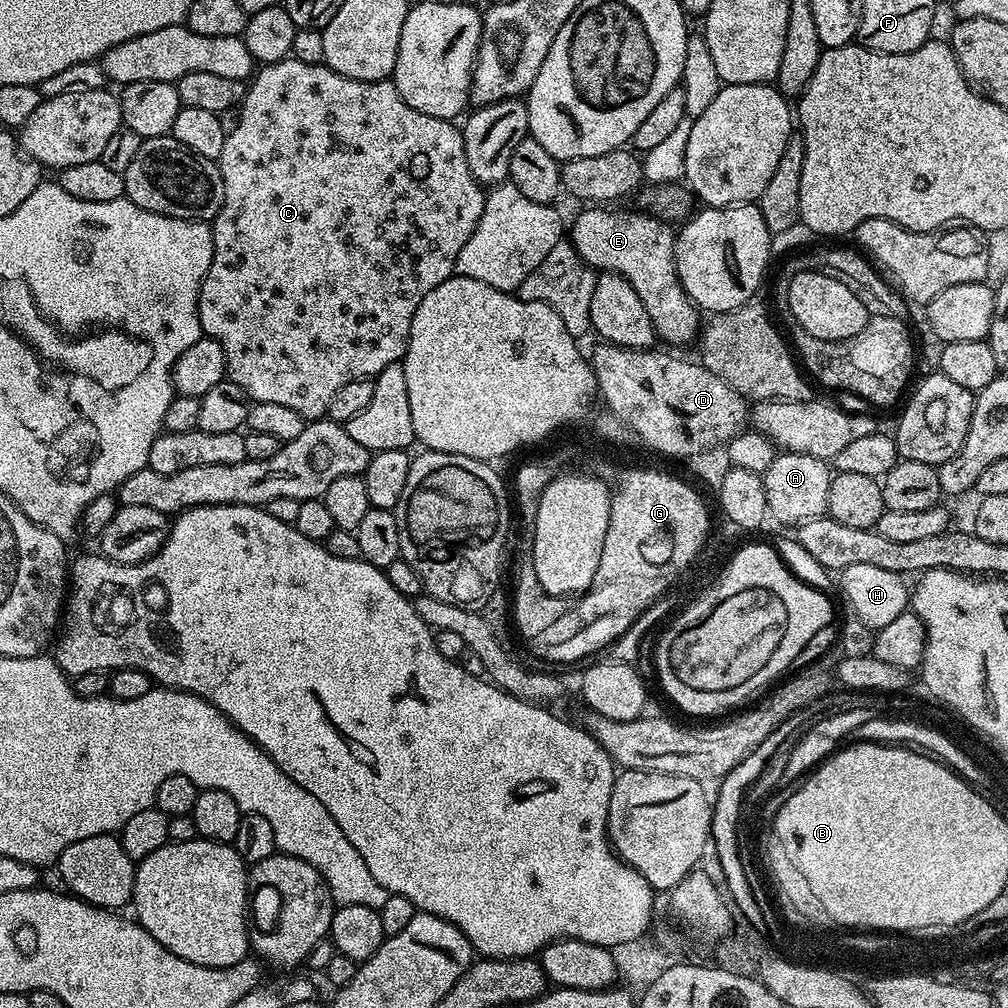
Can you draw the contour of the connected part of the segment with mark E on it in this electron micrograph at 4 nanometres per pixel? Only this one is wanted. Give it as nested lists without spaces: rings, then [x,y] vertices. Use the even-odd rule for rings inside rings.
[[[585,207],[585,212],[578,213],[573,224],[571,221],[570,241],[574,250],[592,269],[618,274],[634,286],[634,294],[642,298],[642,306],[661,341],[688,344],[692,340],[693,343],[702,320],[696,317],[698,309],[686,290],[682,290],[676,273],[673,225],[647,211],[611,212],[608,208],[611,207]]]

